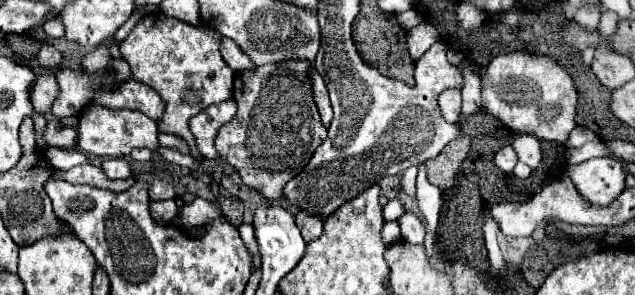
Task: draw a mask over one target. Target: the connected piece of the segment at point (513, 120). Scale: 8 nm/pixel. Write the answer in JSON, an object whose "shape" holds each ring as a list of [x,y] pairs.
{"shape":[[[515,51],[497,55],[481,77],[481,105],[511,131],[529,133],[537,139],[565,143],[575,127],[577,91],[569,73],[549,55]]]}

